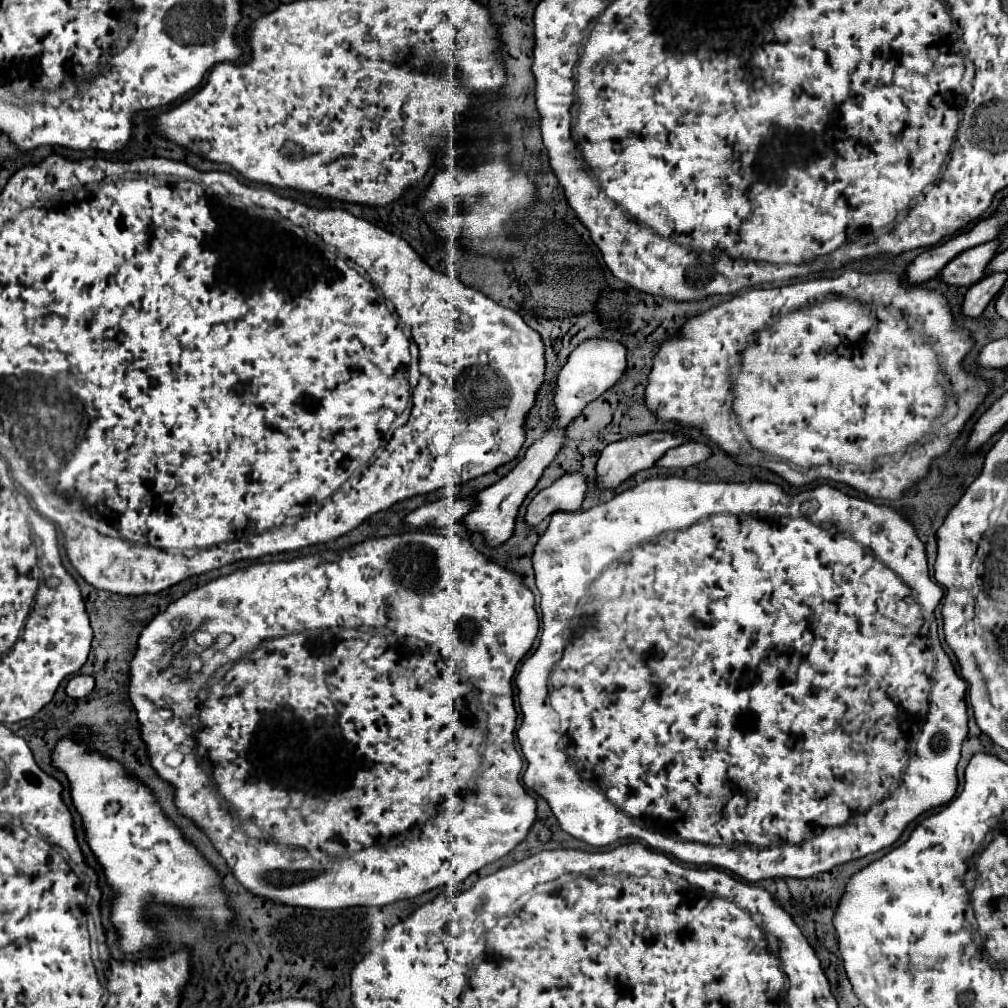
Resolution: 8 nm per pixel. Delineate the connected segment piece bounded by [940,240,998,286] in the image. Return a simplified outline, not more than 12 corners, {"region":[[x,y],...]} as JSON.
{"region":[[998,242],[960,252],[940,272],[948,286],[972,286]]}

